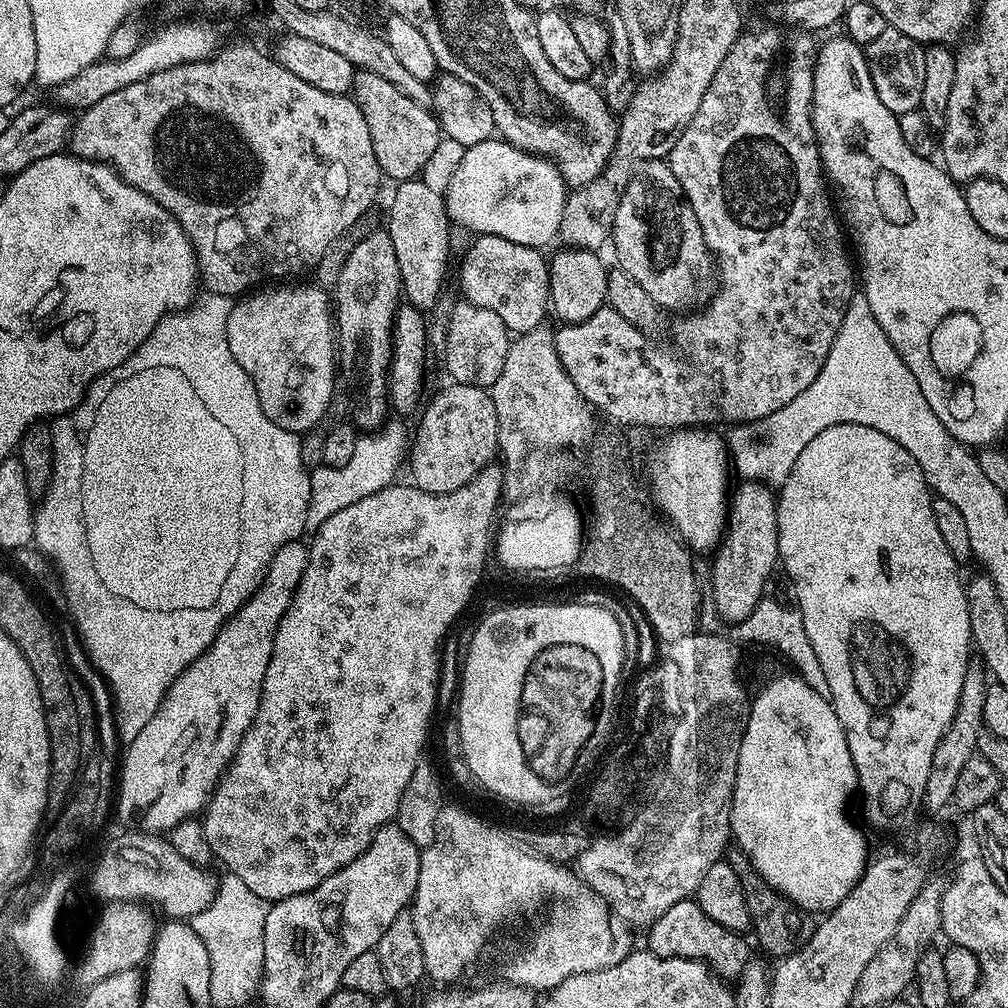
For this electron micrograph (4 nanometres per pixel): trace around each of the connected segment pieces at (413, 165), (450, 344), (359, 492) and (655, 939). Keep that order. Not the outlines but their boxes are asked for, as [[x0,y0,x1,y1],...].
[[351,70,440,182],[442,299,510,390],[305,419,410,534],[646,898,750,982]]

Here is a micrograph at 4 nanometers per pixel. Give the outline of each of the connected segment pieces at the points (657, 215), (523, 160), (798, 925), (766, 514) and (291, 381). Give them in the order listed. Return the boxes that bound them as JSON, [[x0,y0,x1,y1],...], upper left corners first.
[[610,160,718,314],[442,138,569,250],[726,846,817,958],[710,480,780,625],[226,282,338,434]]

